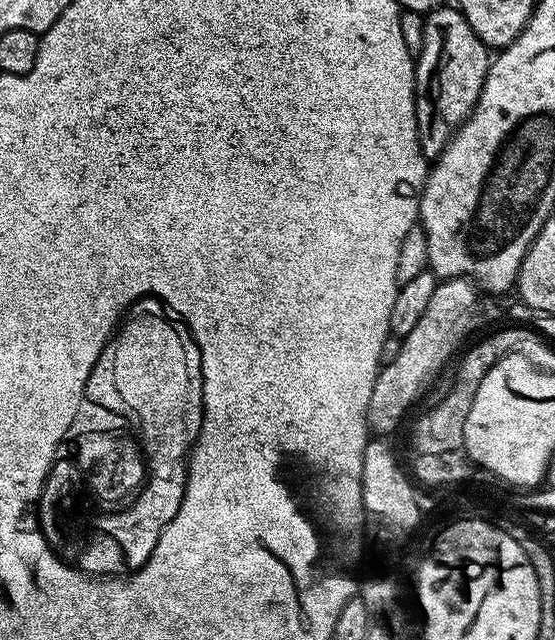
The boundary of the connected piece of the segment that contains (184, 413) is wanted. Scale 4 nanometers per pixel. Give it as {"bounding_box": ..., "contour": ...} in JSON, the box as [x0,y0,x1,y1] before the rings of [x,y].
{"bounding_box":[90,297,203,479],"contour":[[[143,297],[139,299],[138,302],[130,308],[128,314],[125,316],[124,322],[119,326],[116,332],[116,335],[123,336],[126,335],[126,331],[134,331],[134,335],[130,335],[130,339],[142,339],[142,343],[154,343],[154,347],[117,347],[116,345],[116,349],[118,349],[118,357],[116,357],[116,373],[98,373],[98,370],[93,368],[92,373],[90,374],[96,383],[120,383],[120,391],[122,391],[122,395],[126,397],[124,401],[128,401],[136,411],[140,411],[140,415],[142,415],[142,419],[144,419],[144,425],[138,425],[136,431],[140,436],[144,458],[148,464],[148,471],[160,471],[160,477],[157,479],[162,479],[164,471],[186,471],[187,464],[185,461],[185,454],[193,449],[191,439],[195,438],[203,427],[202,408],[200,406],[202,403],[202,354],[198,348],[198,342],[190,333],[189,327],[182,322],[181,318],[175,317],[171,314],[168,307],[168,312],[166,312],[165,306],[167,307],[167,304],[158,297]]]}

